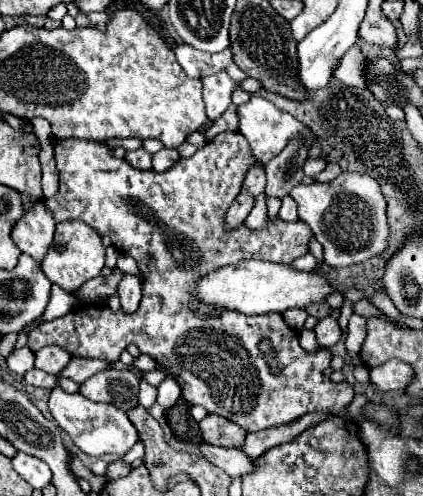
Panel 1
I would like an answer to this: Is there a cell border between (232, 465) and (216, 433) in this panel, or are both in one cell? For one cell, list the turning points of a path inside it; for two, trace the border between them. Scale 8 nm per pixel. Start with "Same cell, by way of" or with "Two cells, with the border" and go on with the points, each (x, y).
Two cells, with the border (203, 442), (208, 442), (210, 445), (215, 445), (216, 447), (223, 447), (224, 449), (234, 448), (241, 450)

